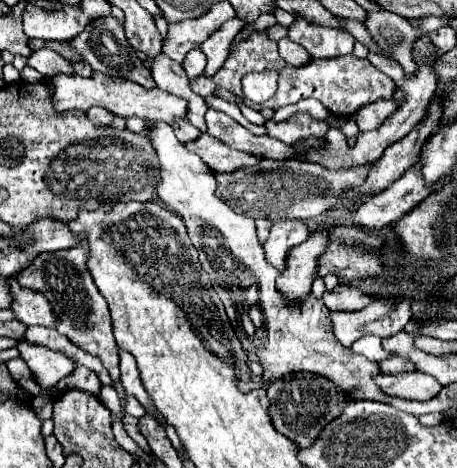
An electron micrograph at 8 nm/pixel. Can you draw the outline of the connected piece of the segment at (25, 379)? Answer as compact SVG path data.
M16 357L16 359L8 361L6 367L8 367L12 379L14 379L14 381L16 381L16 383L18 383L18 385L28 393L28 395L36 397L36 395L42 393L42 387L38 385L36 377L32 375L32 371L28 369L28 365L26 365L26 361L24 361L22 357Z

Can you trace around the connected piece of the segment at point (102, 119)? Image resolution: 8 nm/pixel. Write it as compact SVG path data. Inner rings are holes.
M92 107L92 109L88 111L88 119L90 119L94 125L110 125L114 117L116 117L116 115L114 115L112 111L104 109L104 107Z

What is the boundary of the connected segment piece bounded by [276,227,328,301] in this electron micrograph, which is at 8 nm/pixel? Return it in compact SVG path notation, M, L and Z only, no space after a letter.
M324 227L318 229L300 247L294 247L292 255L288 255L288 267L276 281L278 291L284 291L284 295L288 295L288 299L296 301L310 293L312 281L314 281L312 275L316 273L316 259L328 243L326 231L328 229L324 229Z

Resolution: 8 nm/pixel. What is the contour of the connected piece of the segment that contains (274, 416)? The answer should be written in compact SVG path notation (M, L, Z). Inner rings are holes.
M308 371L282 375L272 385L268 385L266 393L270 399L268 417L272 425L278 433L294 441L298 447L308 447L308 443L312 443L312 439L316 439L316 435L350 403L350 397L340 387L336 387L336 383Z

